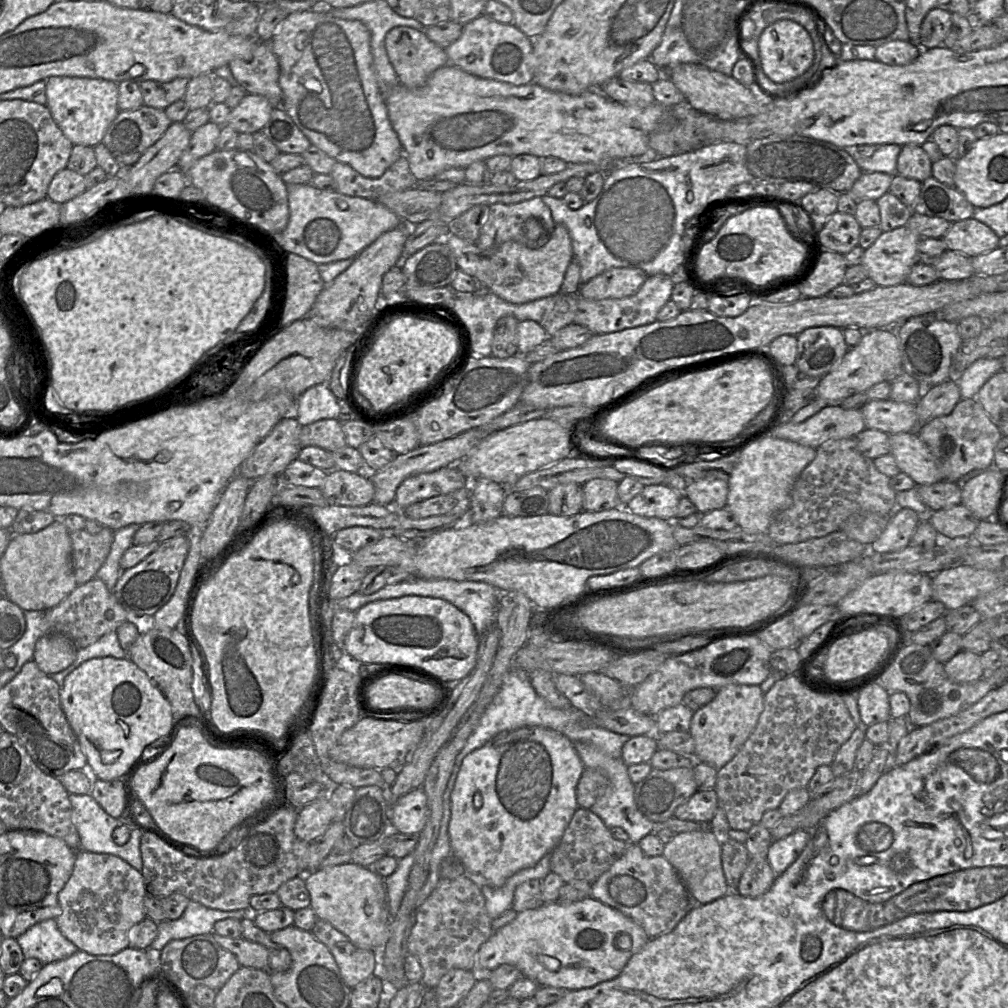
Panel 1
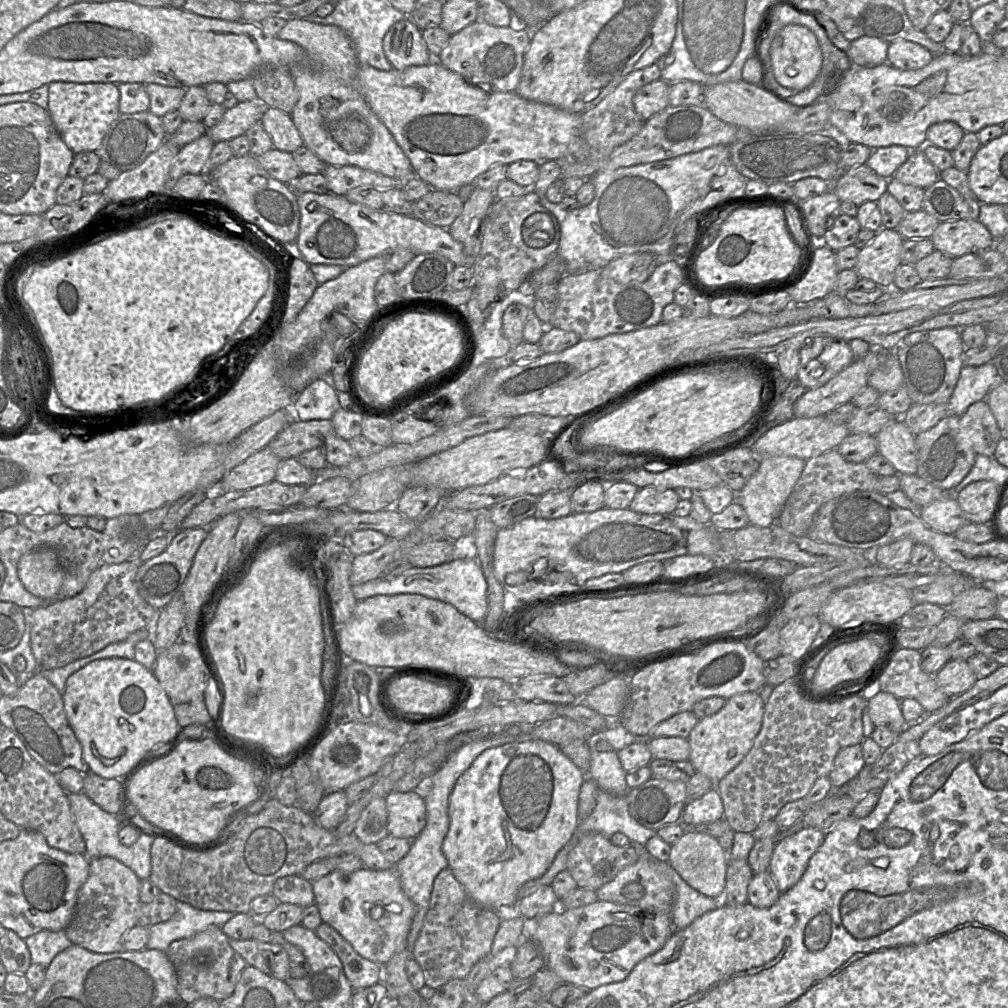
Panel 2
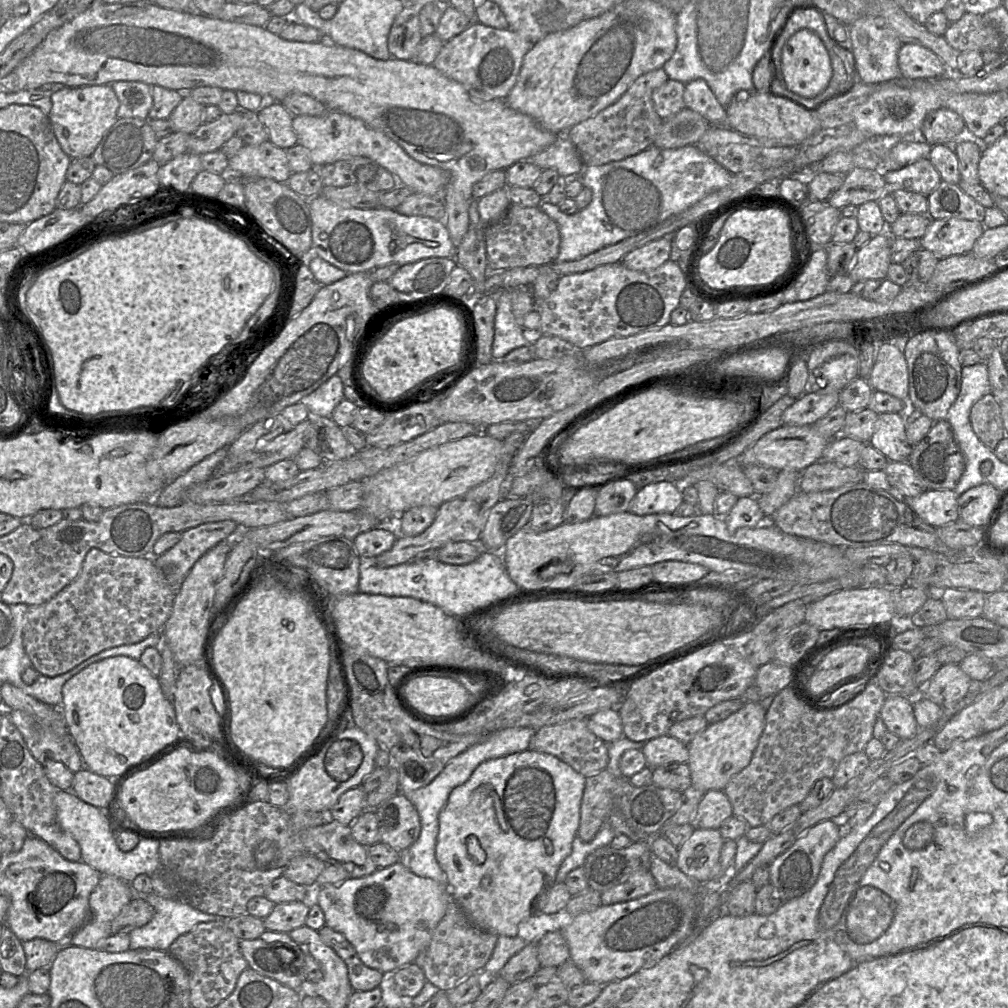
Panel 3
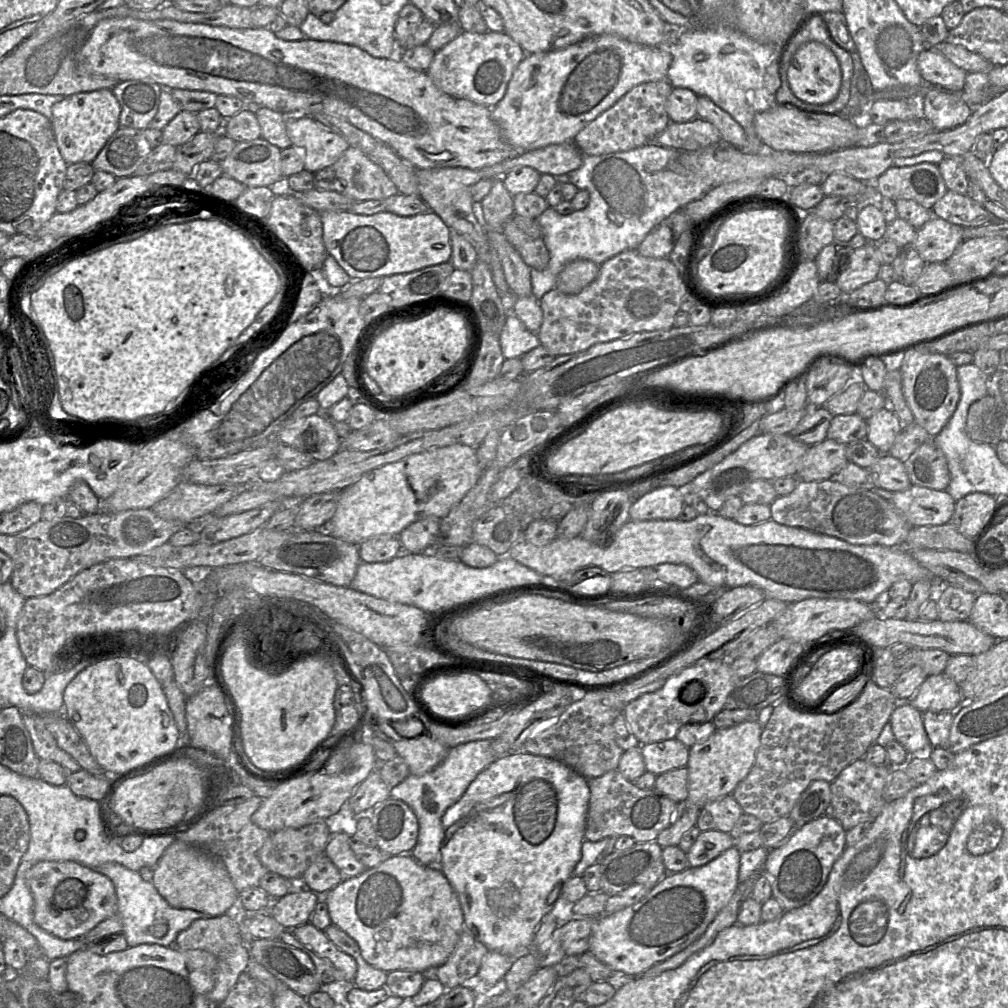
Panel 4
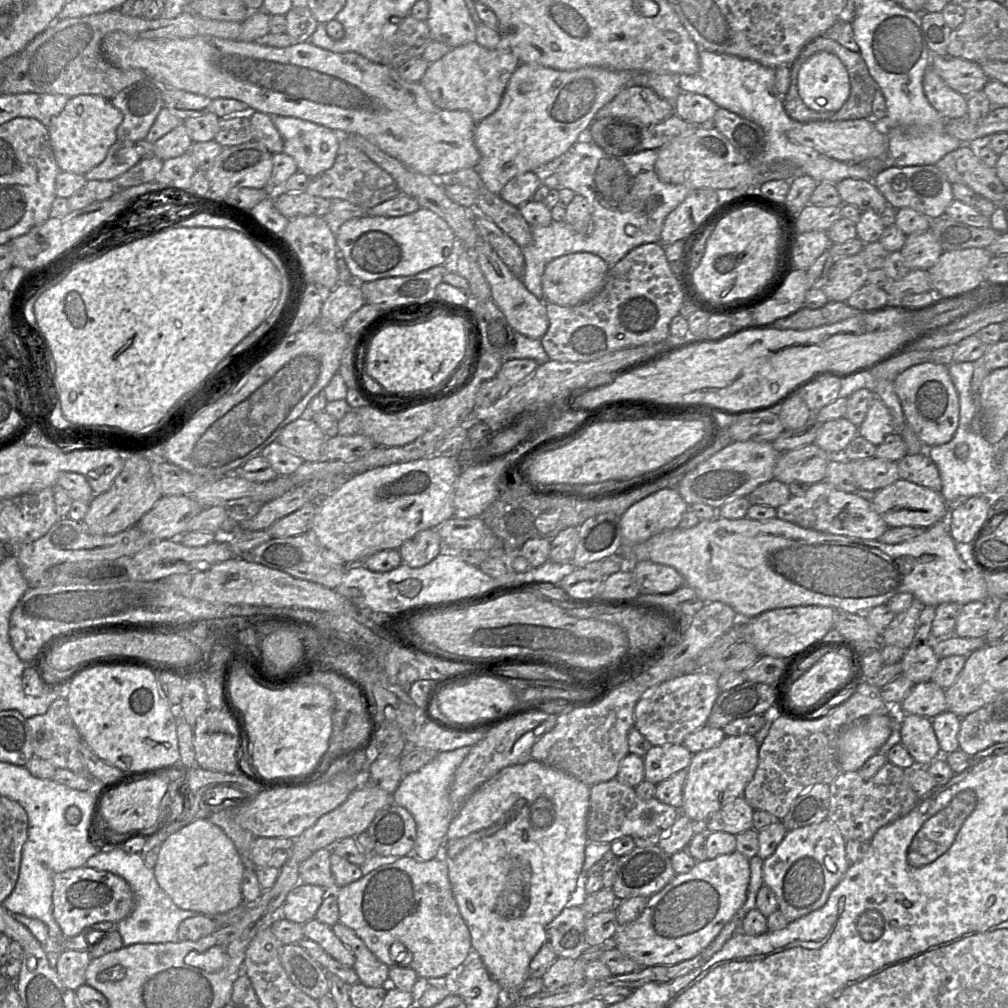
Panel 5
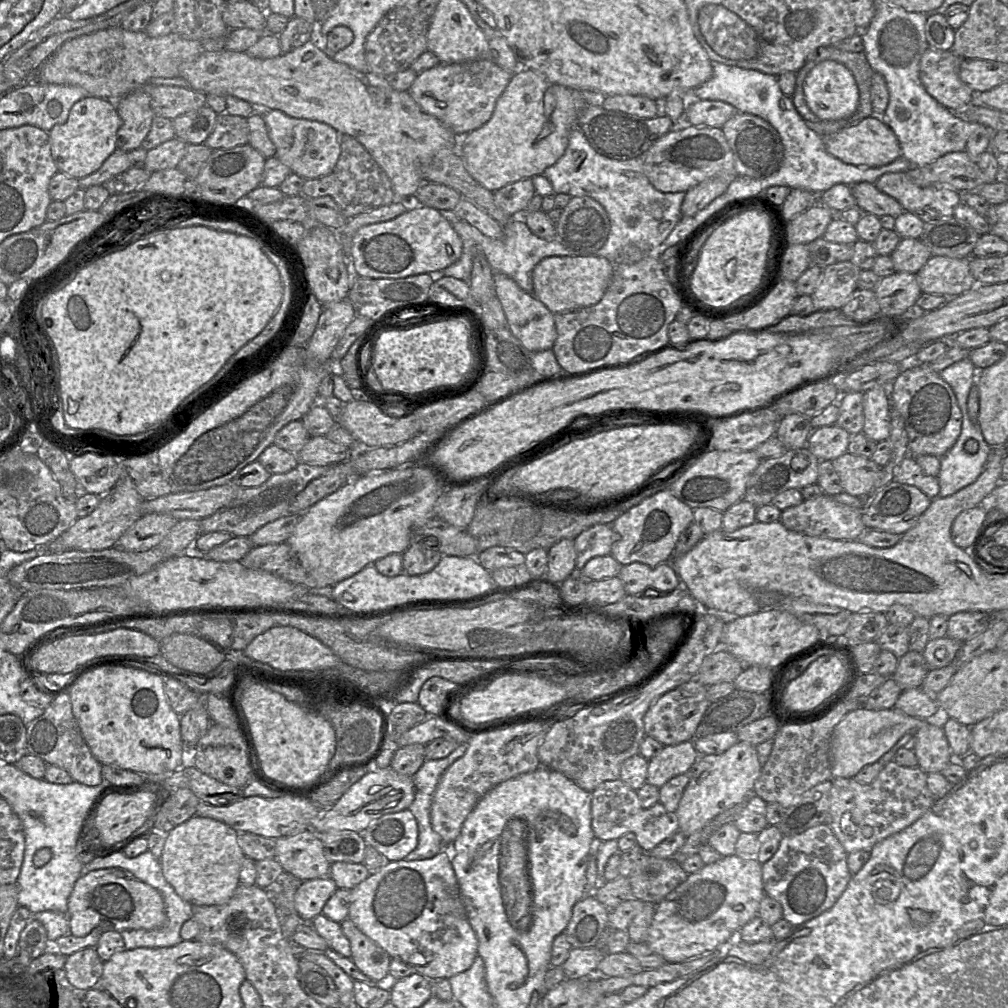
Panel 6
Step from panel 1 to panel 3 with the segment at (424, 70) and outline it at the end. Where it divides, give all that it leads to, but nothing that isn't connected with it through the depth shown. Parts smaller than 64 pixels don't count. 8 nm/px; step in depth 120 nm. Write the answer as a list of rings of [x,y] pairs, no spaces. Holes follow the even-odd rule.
[[[405,5],[394,19],[389,35],[388,50],[391,56],[400,60],[414,60],[416,47],[422,39],[419,10]]]

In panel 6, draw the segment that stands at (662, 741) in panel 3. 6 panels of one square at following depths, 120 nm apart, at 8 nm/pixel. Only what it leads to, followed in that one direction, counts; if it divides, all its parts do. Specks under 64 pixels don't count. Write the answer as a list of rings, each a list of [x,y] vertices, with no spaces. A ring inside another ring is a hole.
[[[693,741],[664,746],[648,760],[646,782],[660,788],[673,777],[692,769],[696,759],[697,751]]]

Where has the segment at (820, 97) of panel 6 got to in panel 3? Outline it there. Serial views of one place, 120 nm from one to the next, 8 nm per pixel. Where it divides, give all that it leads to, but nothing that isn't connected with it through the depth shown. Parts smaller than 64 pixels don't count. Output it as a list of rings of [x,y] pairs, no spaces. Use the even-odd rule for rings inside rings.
[[[798,30],[785,42],[781,52],[781,73],[787,89],[803,98],[814,98],[826,89],[832,66],[829,54],[815,32]]]

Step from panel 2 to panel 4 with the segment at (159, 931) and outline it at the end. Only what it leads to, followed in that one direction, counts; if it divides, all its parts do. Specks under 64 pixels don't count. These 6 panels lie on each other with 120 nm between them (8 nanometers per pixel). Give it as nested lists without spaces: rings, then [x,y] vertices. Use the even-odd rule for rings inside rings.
[[[108,862],[91,869],[107,876],[115,887],[118,900],[118,915],[121,917],[123,924],[122,934],[128,947],[135,947],[141,944],[157,944],[163,947],[174,946],[178,934],[187,929],[193,921],[209,918],[209,915],[195,910],[171,907],[159,894],[152,882],[144,881],[139,872],[130,870],[121,864]],[[158,923],[165,923],[168,926],[167,933],[161,938],[156,938],[148,932],[150,926]]]

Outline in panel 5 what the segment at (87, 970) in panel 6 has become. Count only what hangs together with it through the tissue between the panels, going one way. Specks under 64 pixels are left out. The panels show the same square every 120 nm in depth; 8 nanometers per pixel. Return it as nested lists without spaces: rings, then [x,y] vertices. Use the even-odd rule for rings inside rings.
[[[64,950],[58,957],[55,969],[63,984],[75,991],[86,984],[86,969],[91,960],[88,951]]]

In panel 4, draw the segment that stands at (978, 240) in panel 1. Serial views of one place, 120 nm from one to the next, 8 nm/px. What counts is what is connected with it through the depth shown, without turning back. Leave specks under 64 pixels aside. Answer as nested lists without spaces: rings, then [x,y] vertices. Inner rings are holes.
[[[932,217],[917,229],[912,245],[926,264],[945,263],[963,241],[963,229],[962,226]]]

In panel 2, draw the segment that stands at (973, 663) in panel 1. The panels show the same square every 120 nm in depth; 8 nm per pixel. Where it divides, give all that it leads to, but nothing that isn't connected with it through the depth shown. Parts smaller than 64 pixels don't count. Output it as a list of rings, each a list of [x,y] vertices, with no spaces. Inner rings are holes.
[[[950,659],[935,674],[938,686],[949,698],[970,689],[977,678],[967,660],[964,659]]]

